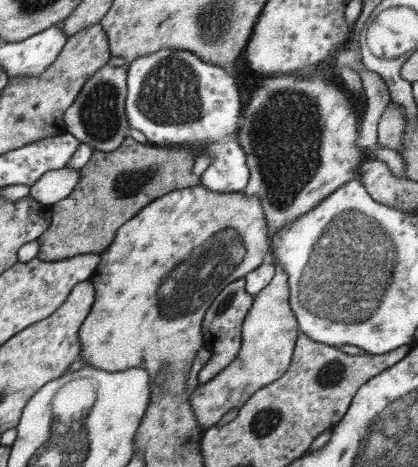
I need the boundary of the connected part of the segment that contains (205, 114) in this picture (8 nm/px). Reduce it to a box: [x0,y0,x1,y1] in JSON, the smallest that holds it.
[125,49,250,193]

